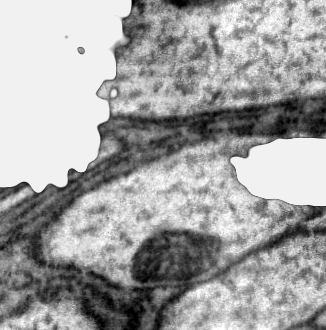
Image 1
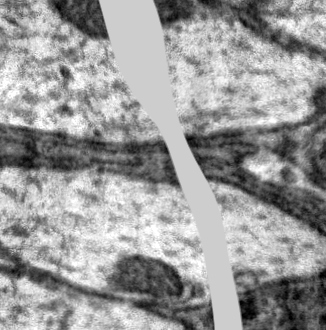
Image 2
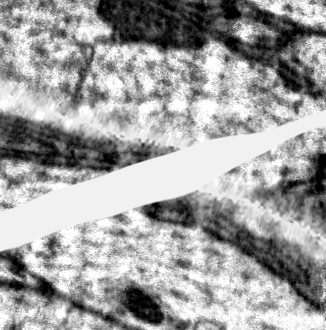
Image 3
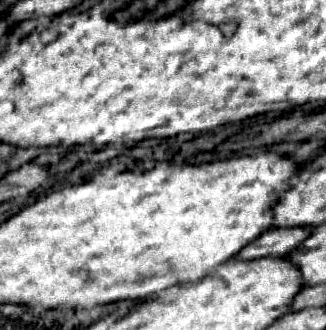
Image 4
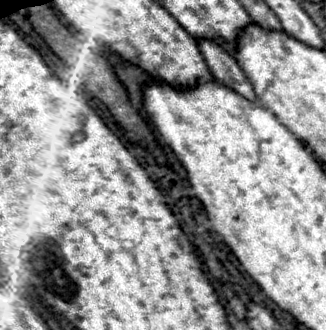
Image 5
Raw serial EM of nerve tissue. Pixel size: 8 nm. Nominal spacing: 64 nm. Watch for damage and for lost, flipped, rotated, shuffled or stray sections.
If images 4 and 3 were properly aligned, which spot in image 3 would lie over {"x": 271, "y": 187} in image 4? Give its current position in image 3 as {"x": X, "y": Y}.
{"x": 14, "y": 192}

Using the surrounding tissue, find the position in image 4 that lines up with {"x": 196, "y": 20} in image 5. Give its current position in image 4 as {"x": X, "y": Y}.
{"x": 314, "y": 241}

